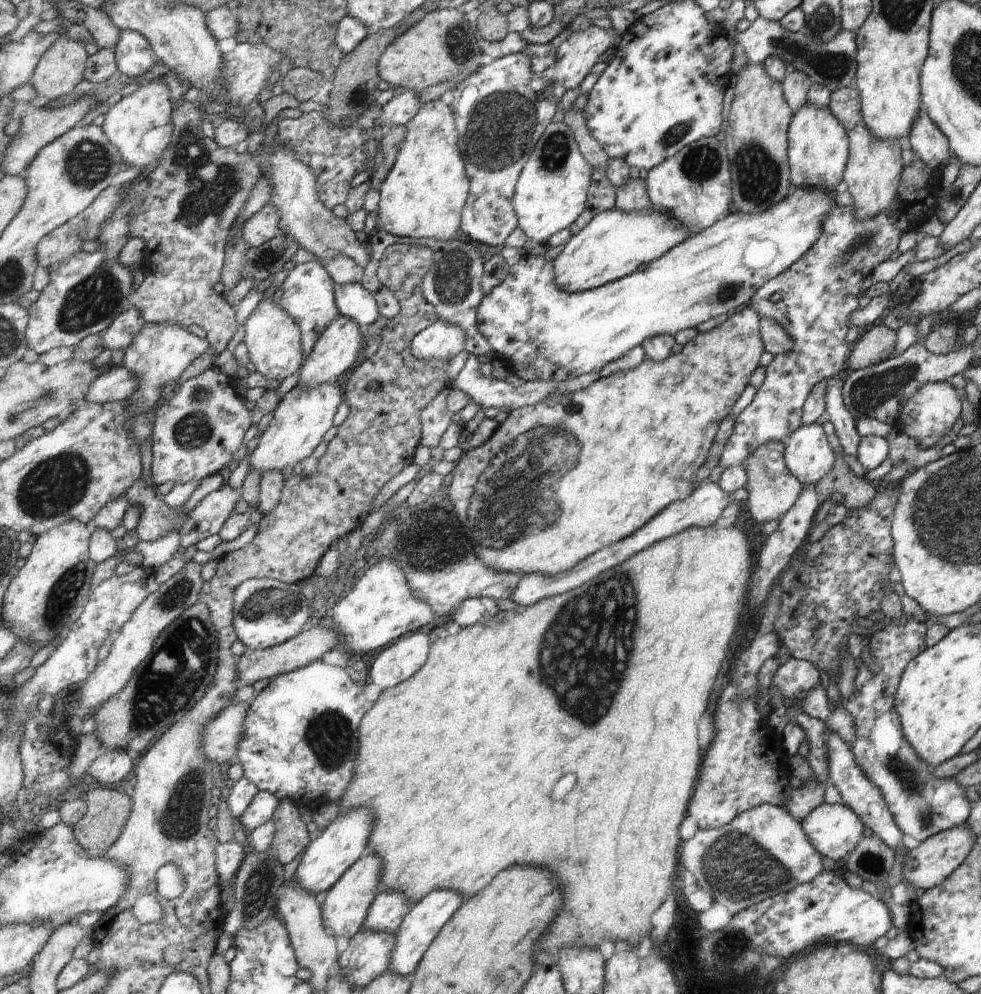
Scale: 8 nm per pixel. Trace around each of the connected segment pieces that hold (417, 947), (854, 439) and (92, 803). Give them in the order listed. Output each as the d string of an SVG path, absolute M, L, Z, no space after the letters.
M441 889L430 892L419 903L413 904L409 914L403 919L396 931L396 947L392 954L392 970L409 976L417 970L424 954L432 946L432 942L440 934L441 929L453 918L464 903L465 896L451 889Z
M830 378L827 382L825 393L825 412L827 413L827 420L833 424L835 436L839 440L839 446L845 454L849 456L856 456L856 450L860 436L855 430L854 420L850 412L844 407L842 403L842 396L840 388L842 387L842 380L834 380Z
M92 784L87 785L83 796L87 801L87 812L74 826L77 842L91 855L104 855L117 842L131 816L131 797L125 792Z

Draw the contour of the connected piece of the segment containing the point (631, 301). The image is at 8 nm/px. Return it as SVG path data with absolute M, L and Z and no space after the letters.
M843 182L829 192L825 192L824 189L820 187L808 189L807 187L790 186L788 194L784 199L779 203L767 207L764 211L747 214L734 210L728 215L717 219L711 227L704 228L703 231L691 235L685 242L672 248L665 256L652 262L642 272L635 271L633 274L623 277L621 280L616 280L605 286L583 292L567 292L557 284L556 276L554 276L554 259L548 260L544 258L543 255L525 253L520 261L509 266L508 275L505 280L496 287L493 287L484 296L478 310L477 324L479 330L489 339L495 356L505 363L511 373L516 374L525 381L566 381L577 377L581 378L590 372L595 372L595 370L603 368L606 364L612 363L614 360L620 359L621 356L627 355L632 348L642 346L647 338L661 335L675 336L682 330L696 328L698 324L701 324L708 318L717 315L729 315L731 312L741 309L743 306L748 306L753 293L758 288L761 288L762 284L765 284L768 280L771 280L771 278L783 272L790 264L793 264L798 258L801 258L808 248L812 247L813 242L817 240L817 237L822 231L822 222L828 215L829 210L833 207L837 207L834 201L835 196L844 191L846 191L846 189Z

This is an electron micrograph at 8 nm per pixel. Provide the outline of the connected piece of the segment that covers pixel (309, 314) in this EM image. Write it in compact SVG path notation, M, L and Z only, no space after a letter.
M319 259L299 263L290 270L282 285L271 298L300 324L306 357L316 347L317 341L327 330L327 327L341 315L336 301L336 283L330 272L319 262Z

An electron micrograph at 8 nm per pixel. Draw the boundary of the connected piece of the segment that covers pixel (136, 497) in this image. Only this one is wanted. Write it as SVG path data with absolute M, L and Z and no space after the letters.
M140 479L127 490L125 497L129 499L131 504L139 504L144 509L142 519L136 528L142 541L155 542L174 529L179 531L184 525L184 522L187 522L189 518L189 514L179 513L184 510L183 507L174 509L172 506L169 506L164 499L161 500L161 498L157 496L157 493L153 490L153 486L145 485L145 482Z

